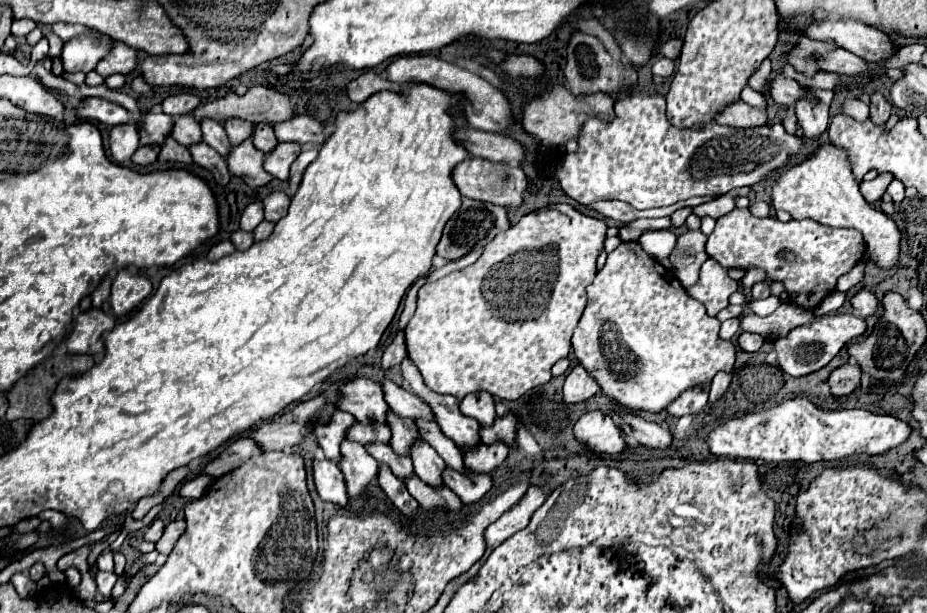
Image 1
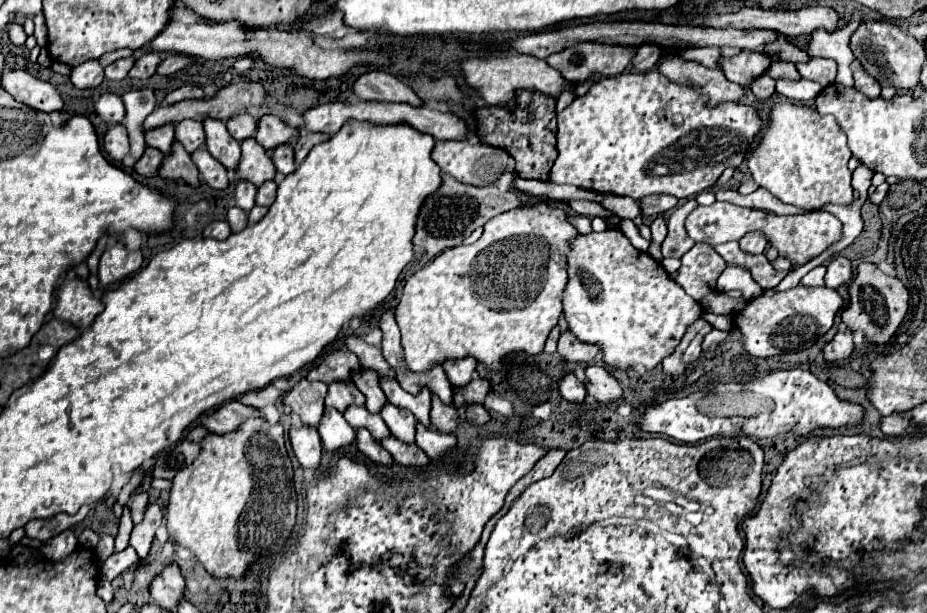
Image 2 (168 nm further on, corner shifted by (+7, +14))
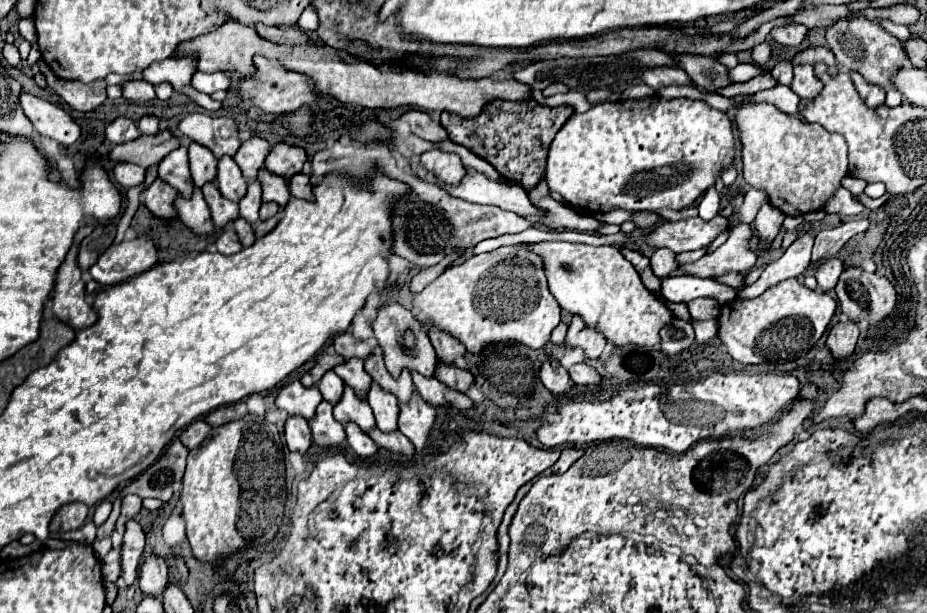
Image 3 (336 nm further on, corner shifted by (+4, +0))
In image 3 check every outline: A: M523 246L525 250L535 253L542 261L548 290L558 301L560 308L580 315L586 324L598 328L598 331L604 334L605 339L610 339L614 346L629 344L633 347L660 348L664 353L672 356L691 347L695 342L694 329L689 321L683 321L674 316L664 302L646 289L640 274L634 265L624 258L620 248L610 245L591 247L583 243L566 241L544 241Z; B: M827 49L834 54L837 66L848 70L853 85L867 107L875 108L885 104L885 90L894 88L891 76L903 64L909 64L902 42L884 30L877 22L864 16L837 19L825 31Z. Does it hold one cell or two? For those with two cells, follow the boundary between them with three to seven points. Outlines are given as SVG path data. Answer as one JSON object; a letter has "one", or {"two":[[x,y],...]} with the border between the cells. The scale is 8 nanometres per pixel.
{"A":{"two":[[674,317],[658,332],[659,347]]},"B":{"two":[[850,73],[855,70],[866,81],[877,84],[885,89]]}}

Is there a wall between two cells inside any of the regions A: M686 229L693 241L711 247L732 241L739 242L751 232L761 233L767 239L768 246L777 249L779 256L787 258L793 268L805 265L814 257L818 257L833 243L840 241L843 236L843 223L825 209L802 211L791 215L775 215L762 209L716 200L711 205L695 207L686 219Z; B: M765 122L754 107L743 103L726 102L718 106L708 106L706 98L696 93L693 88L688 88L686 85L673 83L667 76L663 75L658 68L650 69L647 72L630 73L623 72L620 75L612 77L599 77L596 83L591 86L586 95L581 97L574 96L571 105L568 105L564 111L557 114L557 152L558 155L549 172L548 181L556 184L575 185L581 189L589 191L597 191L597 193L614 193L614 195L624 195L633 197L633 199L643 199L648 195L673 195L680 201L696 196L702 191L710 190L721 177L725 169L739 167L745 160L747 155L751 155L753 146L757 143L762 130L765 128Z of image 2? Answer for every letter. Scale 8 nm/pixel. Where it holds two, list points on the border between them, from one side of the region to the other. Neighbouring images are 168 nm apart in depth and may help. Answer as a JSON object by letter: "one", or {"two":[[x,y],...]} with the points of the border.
{"A":"one","B":"one"}

